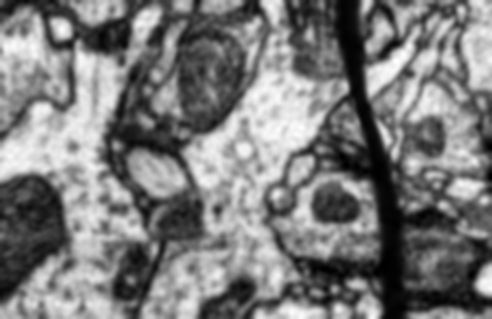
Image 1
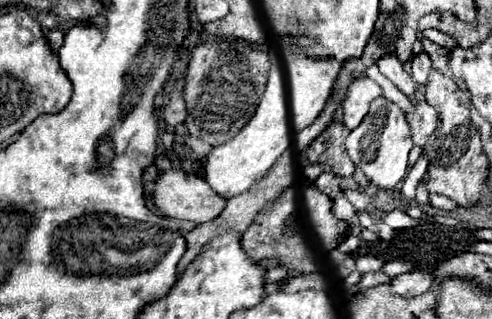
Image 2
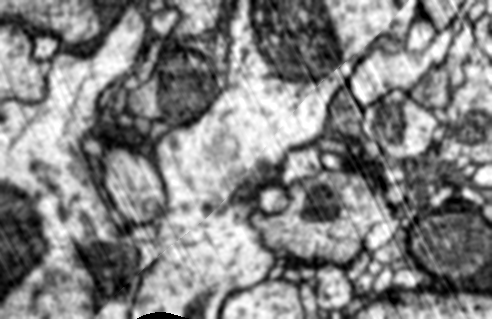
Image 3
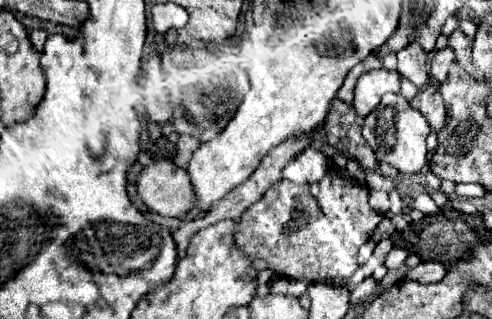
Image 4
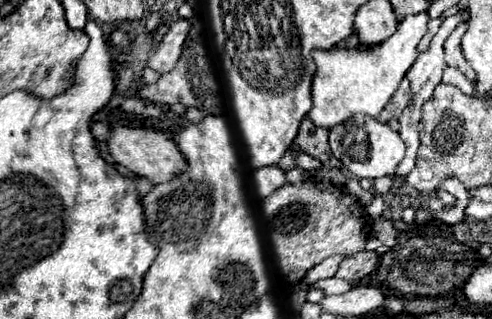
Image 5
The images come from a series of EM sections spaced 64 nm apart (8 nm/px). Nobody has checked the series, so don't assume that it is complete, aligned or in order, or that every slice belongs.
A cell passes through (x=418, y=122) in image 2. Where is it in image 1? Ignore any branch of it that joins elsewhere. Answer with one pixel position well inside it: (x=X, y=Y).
(x=383, y=104)

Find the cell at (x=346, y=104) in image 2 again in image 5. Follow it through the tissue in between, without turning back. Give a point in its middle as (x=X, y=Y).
(x=350, y=81)

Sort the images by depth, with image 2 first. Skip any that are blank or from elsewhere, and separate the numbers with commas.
2, 4, 3, 1, 5

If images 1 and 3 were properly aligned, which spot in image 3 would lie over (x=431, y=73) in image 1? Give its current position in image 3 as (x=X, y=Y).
(x=473, y=58)

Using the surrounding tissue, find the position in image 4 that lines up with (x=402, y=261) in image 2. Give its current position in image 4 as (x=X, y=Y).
(x=426, y=247)

